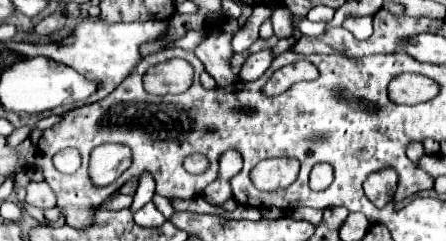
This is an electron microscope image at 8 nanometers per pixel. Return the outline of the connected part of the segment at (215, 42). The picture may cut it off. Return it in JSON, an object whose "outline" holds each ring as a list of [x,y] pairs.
{"outline":[[[227,19],[221,25],[213,25],[209,39],[203,41],[195,49],[195,55],[205,65],[205,71],[217,81],[219,87],[225,87],[225,85],[231,85],[237,81],[237,75],[233,75],[233,71],[229,67],[229,59],[233,57],[231,37],[233,37],[235,29],[239,29],[237,19]]]}

